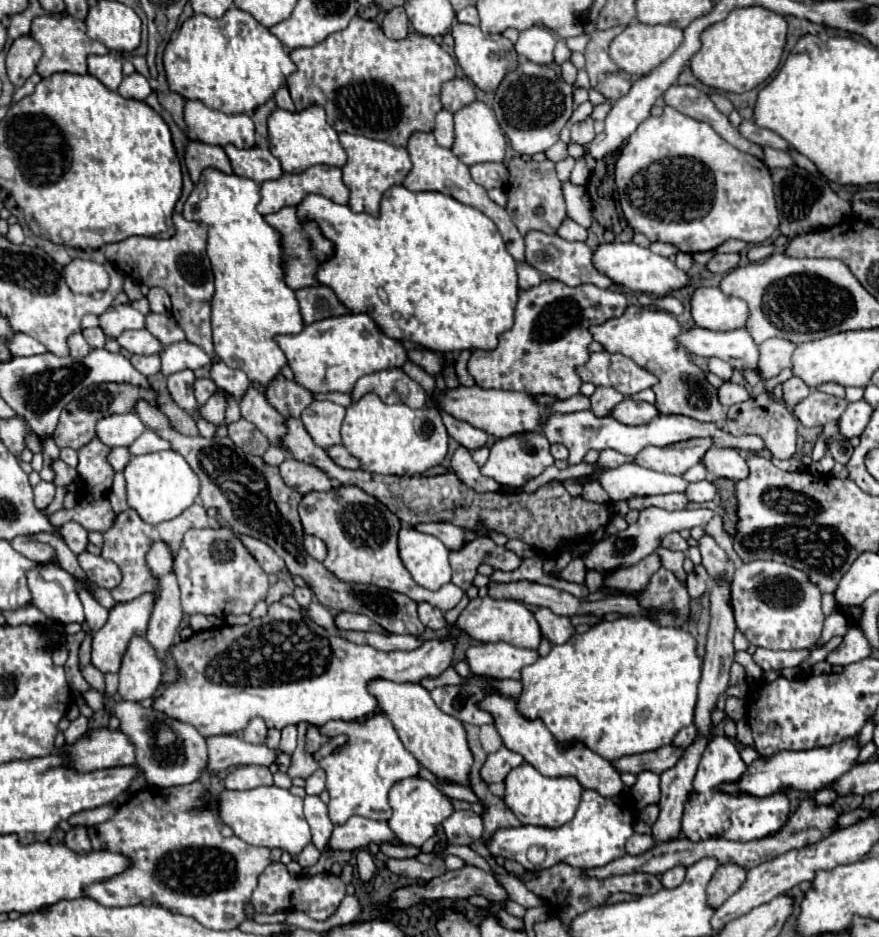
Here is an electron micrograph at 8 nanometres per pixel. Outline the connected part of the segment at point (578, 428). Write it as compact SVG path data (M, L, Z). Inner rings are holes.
M580 410L580 412L572 412L572 414L560 414L560 412L552 412L544 418L542 422L542 432L544 436L552 442L552 444L564 444L570 450L570 458L568 464L580 464L586 456L588 450L606 450L612 448L628 458L632 458L634 454L638 454L642 448L646 446L668 446L672 442L682 442L688 438L704 438L704 434L714 438L714 446L720 448L740 448L744 452L760 452L764 450L764 440L756 438L756 436L734 436L730 432L726 432L722 426L718 424L708 424L708 422L700 422L688 416L664 416L658 414L654 416L650 422L646 424L638 424L638 426L626 426L622 422L616 422L612 416L596 416L592 410Z

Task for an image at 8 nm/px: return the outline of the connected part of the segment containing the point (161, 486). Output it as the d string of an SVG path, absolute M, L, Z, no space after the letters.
M154 452L144 456L134 456L124 468L128 506L138 512L138 516L148 524L160 524L180 516L190 504L196 502L200 492L200 482L188 462L176 452Z

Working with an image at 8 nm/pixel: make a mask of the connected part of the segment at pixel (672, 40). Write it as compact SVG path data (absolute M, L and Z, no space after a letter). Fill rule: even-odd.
M642 22L630 24L626 26L612 42L610 42L610 58L614 64L618 64L618 68L622 68L628 74L636 74L636 76L644 76L650 74L656 66L660 66L666 58L672 56L672 52L682 44L682 30L676 26L648 26Z

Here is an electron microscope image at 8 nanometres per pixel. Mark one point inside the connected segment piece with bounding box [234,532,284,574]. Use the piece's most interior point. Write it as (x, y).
(270, 561)

